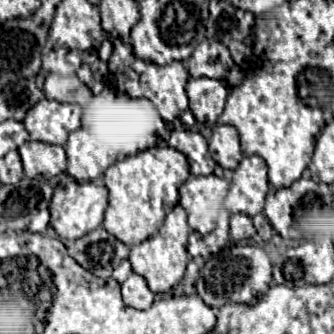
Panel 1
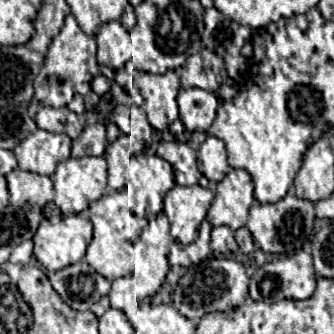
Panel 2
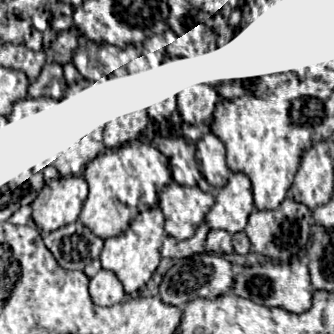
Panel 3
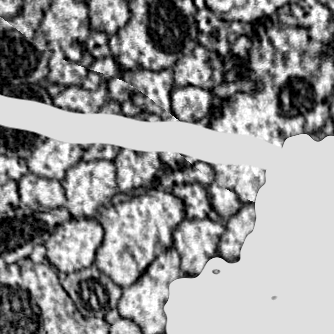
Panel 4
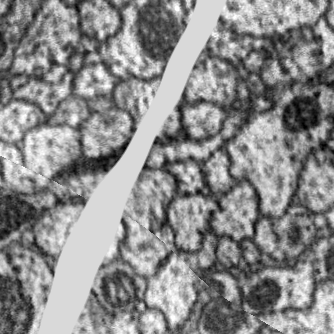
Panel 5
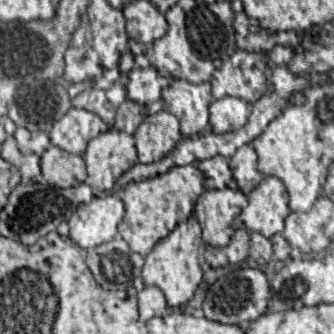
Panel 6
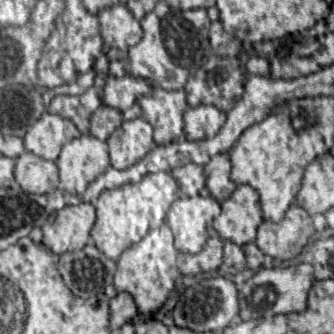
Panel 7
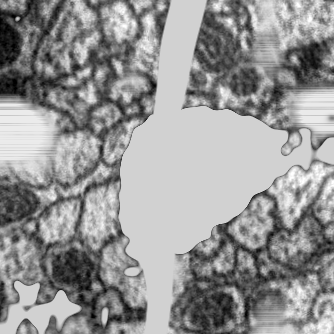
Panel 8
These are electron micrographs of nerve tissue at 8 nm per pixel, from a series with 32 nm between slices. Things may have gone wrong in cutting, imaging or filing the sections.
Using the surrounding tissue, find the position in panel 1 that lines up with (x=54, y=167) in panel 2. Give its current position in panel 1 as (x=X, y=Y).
(x=67, y=136)

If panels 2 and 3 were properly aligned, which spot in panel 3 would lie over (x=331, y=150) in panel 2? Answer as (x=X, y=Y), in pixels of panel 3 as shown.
(x=329, y=155)

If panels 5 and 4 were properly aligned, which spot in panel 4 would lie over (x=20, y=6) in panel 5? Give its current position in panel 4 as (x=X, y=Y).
(x=30, y=6)

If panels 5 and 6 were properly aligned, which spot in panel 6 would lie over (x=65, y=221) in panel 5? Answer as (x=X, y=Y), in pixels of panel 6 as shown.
(x=99, y=213)

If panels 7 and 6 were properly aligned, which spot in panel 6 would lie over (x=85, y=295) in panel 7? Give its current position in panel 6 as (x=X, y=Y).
(x=114, y=289)

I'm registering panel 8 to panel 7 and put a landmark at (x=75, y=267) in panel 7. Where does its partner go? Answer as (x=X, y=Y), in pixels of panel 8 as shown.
(x=59, y=260)

